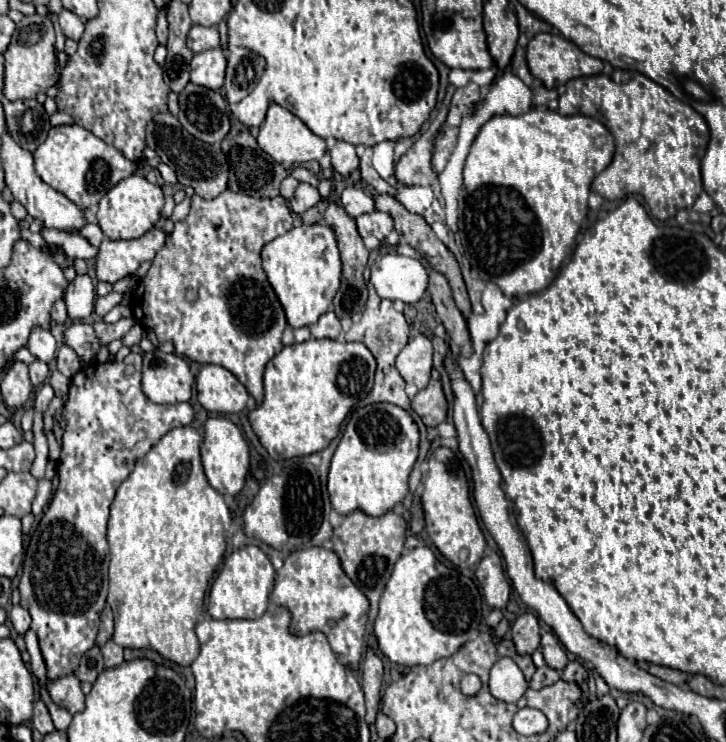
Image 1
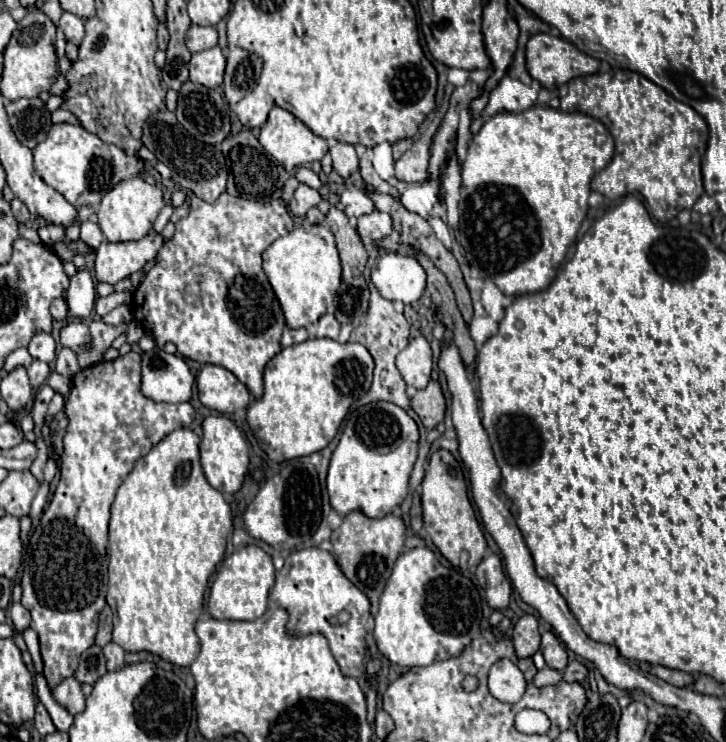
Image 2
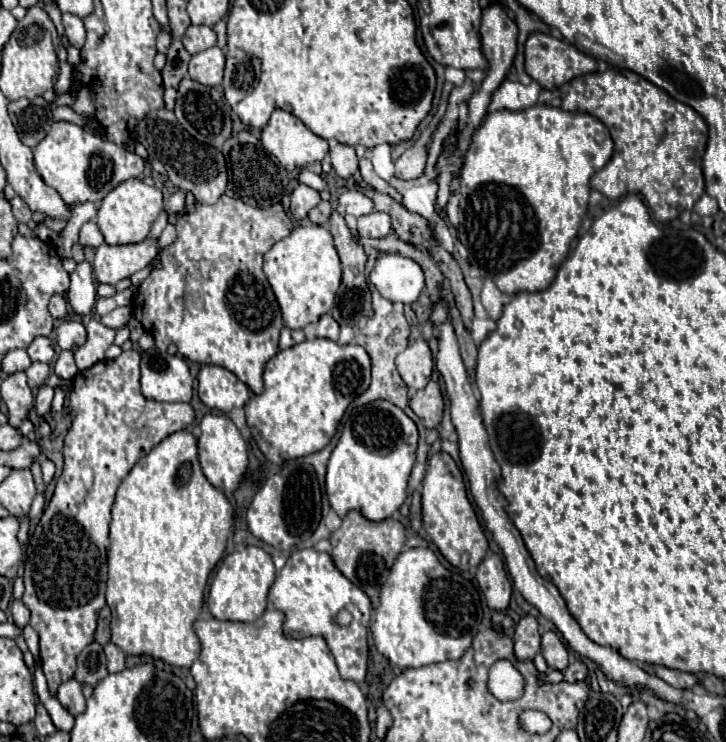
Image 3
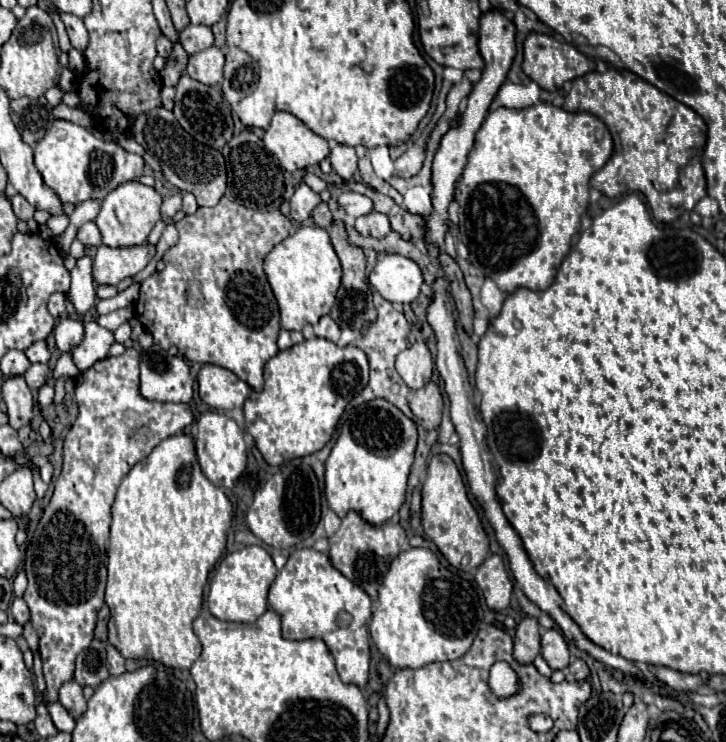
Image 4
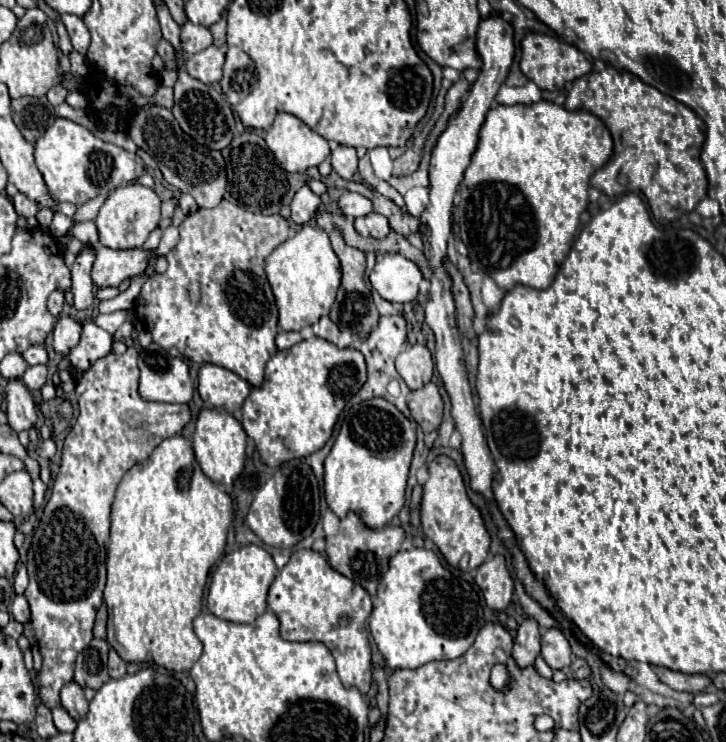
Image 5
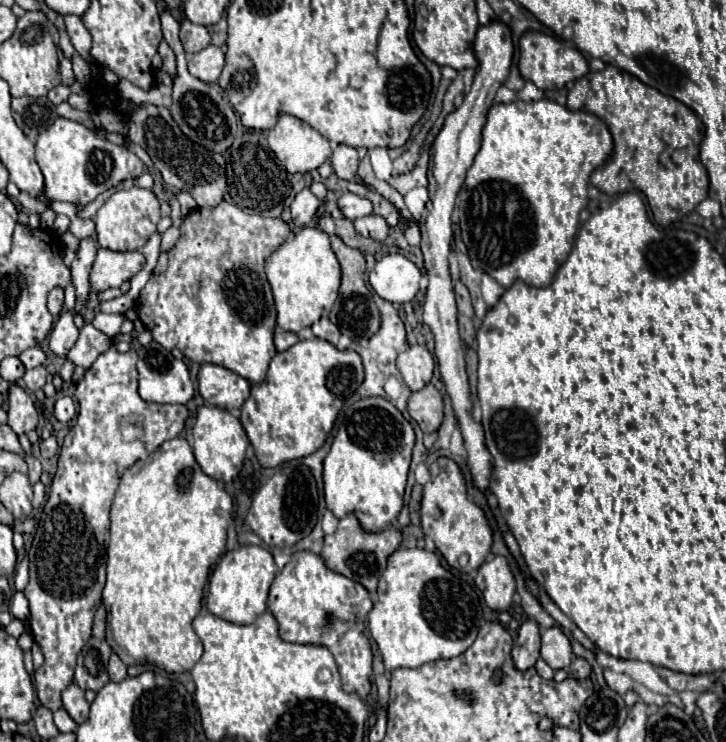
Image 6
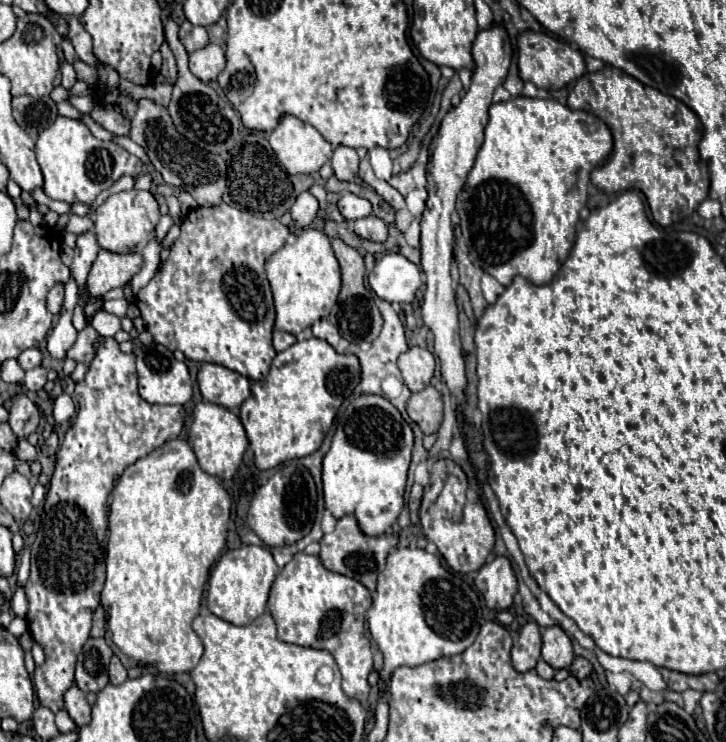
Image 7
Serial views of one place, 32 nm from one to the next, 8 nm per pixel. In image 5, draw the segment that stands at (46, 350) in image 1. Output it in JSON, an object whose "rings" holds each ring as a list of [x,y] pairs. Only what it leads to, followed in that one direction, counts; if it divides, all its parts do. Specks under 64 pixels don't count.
{"rings":[[[34,344],[24,352],[24,358],[28,364],[46,364],[48,362],[48,352],[42,344]]]}

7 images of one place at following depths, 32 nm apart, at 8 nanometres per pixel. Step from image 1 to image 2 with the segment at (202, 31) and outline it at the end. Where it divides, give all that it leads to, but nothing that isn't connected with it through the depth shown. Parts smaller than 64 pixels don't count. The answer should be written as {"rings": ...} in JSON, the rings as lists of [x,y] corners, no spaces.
{"rings":[[[190,26],[186,34],[186,46],[190,52],[202,52],[208,48],[218,46],[218,32],[216,28],[208,26]]]}

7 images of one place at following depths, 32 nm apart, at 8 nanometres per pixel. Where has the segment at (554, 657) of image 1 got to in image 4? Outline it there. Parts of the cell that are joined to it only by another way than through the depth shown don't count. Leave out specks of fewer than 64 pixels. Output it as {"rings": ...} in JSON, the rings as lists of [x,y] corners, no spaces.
{"rings":[[[546,630],[542,636],[542,656],[552,670],[566,670],[570,652],[564,636],[558,630]]]}

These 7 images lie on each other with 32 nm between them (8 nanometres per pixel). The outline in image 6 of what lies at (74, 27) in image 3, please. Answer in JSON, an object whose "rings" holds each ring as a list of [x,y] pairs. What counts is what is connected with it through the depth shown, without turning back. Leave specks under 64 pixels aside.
{"rings":[[[64,16],[64,24],[68,30],[68,36],[72,40],[72,46],[76,48],[76,52],[86,60],[92,62],[90,58],[90,46],[92,46],[92,36],[86,30],[86,26],[82,24],[80,16]]]}

